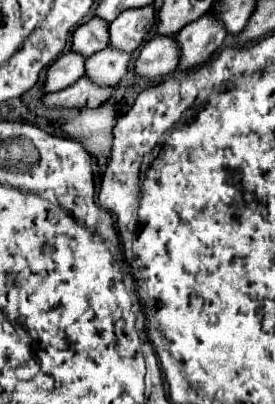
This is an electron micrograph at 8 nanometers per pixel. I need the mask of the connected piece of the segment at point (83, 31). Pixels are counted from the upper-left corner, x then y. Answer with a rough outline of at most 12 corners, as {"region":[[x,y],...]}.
{"region":[[98,16],[78,26],[72,50],[92,56],[110,42],[110,24]]}

